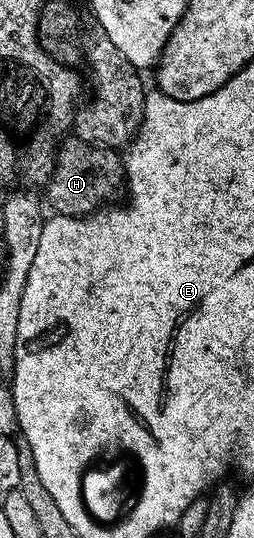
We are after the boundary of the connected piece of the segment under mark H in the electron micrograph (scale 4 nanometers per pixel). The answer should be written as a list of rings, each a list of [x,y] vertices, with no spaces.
[[[72,137],[56,152],[56,167],[48,178],[46,190],[53,212],[82,216],[90,215],[93,211],[99,211],[105,205],[111,204],[115,200],[112,198],[119,191],[121,194],[124,186],[124,162],[115,150],[81,143],[79,139]]]

